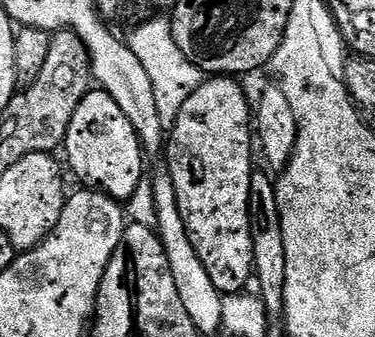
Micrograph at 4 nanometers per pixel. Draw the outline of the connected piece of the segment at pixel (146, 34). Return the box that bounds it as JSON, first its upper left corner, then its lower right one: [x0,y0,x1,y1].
[127,16,202,128]

